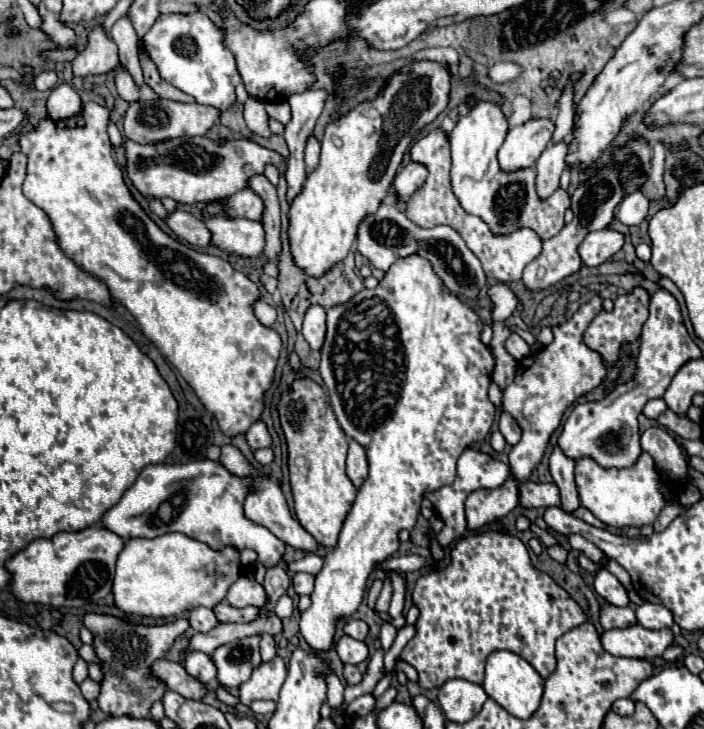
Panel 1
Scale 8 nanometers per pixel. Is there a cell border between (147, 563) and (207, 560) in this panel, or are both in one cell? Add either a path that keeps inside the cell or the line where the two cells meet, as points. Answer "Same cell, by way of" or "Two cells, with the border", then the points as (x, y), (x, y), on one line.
Same cell, by way of (147, 562)

